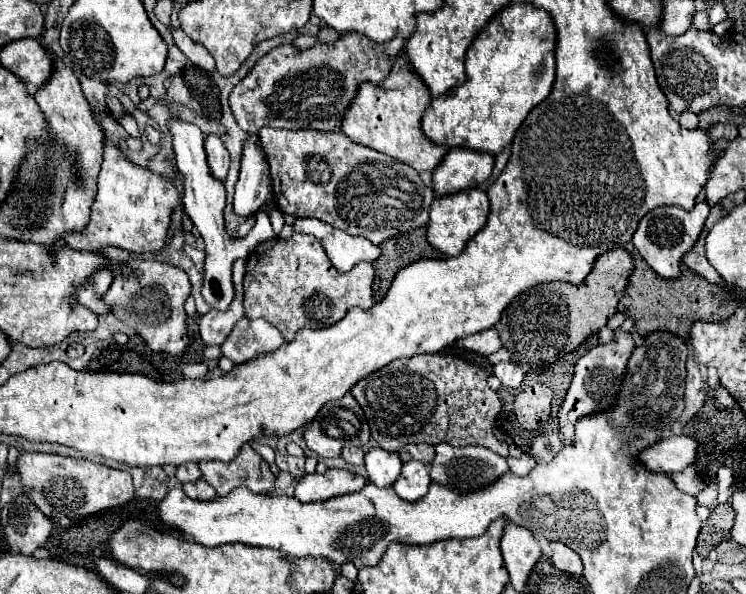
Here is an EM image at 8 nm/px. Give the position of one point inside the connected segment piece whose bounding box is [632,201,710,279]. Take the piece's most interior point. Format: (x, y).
(664, 235)

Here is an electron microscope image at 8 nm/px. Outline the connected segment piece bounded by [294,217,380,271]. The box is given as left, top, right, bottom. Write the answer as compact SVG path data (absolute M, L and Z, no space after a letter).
M314 217L296 219L294 231L314 235L338 271L350 271L360 261L372 263L380 257L380 249L366 237L352 237L346 231L336 231L332 225Z

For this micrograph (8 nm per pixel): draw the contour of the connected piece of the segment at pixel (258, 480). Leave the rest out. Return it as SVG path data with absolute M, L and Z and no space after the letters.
M244 445L236 459L230 463L204 463L200 461L202 479L210 483L220 497L236 487L248 487L254 493L270 493L276 483L276 475L270 471L268 463Z

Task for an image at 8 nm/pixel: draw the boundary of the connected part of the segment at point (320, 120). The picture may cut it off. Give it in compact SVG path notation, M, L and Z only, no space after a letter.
M342 35L336 43L318 43L306 51L298 51L290 43L274 47L230 93L236 123L248 135L258 135L262 127L334 131L340 127L356 95L356 85L362 81L382 81L390 71L394 55L404 45L406 41L402 37L380 45L368 37Z

